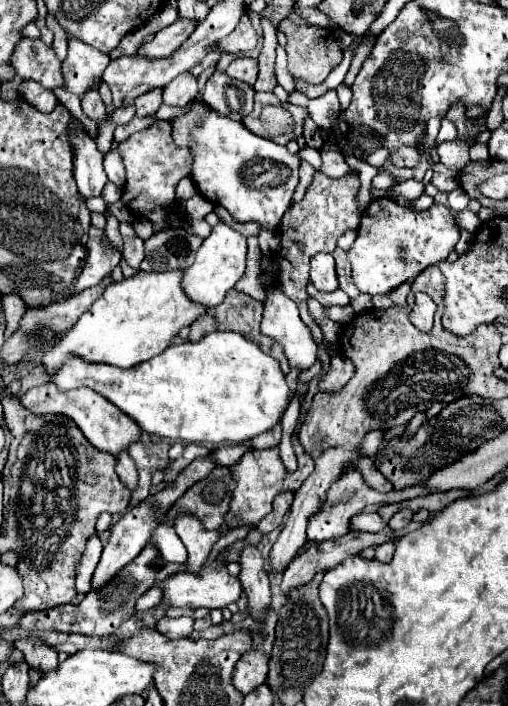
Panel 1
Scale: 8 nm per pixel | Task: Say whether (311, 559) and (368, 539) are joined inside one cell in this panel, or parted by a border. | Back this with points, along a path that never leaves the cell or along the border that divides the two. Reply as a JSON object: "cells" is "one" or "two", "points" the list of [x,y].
{"cells":"one","points":[[340,550]]}

